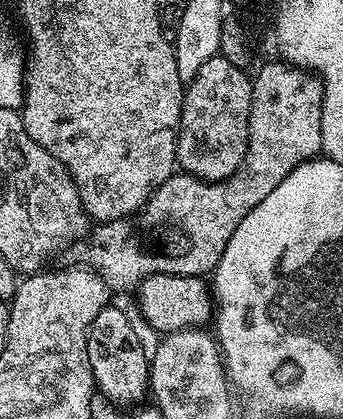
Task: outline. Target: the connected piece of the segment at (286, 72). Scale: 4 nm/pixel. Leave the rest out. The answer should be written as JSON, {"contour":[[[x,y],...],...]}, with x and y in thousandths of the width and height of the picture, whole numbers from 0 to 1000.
{"contour":[[[845,148],[778,153],[755,174],[741,174],[732,193],[732,289],[726,291],[726,329],[714,377],[703,396],[668,425],[653,430],[580,430],[569,420],[504,415],[437,473],[434,499],[452,525],[516,525],[522,554],[499,554],[475,573],[475,592],[449,601],[426,592],[394,563],[370,563],[370,525],[315,525],[286,537],[289,556],[268,561],[251,578],[204,585],[204,618],[239,625],[268,640],[309,673],[327,699],[370,697],[402,690],[405,675],[461,649],[507,659],[601,661],[624,652],[644,625],[644,606],[656,606],[656,587],[668,587],[668,568],[679,568],[679,549],[703,539],[703,520],[749,492],[749,482],[773,482],[773,463],[796,456],[796,444],[819,444],[825,427],[866,396],[892,382],[921,379],[942,363],[936,329],[936,263],[942,260],[942,196],[915,169],[875,162]]]}

